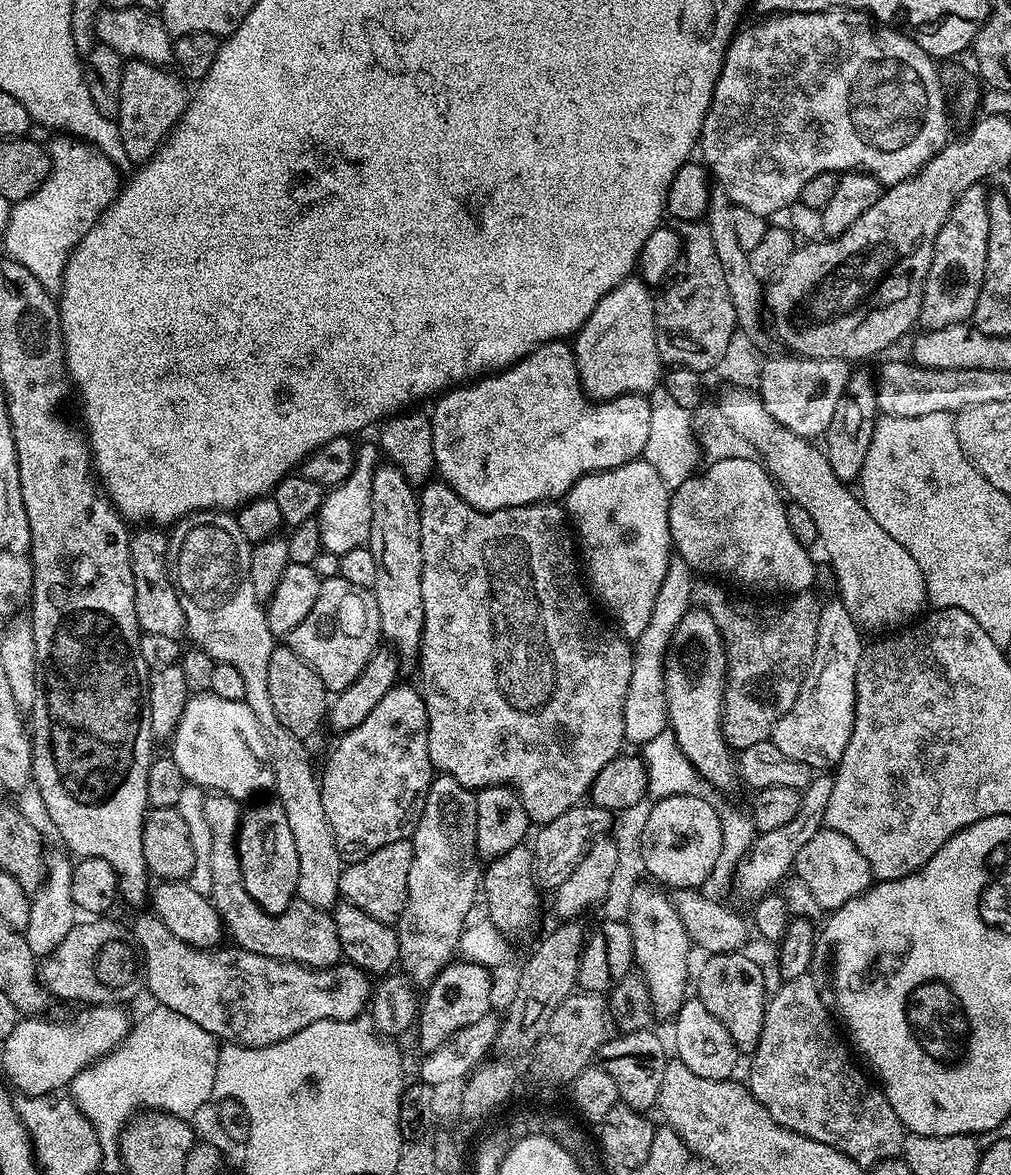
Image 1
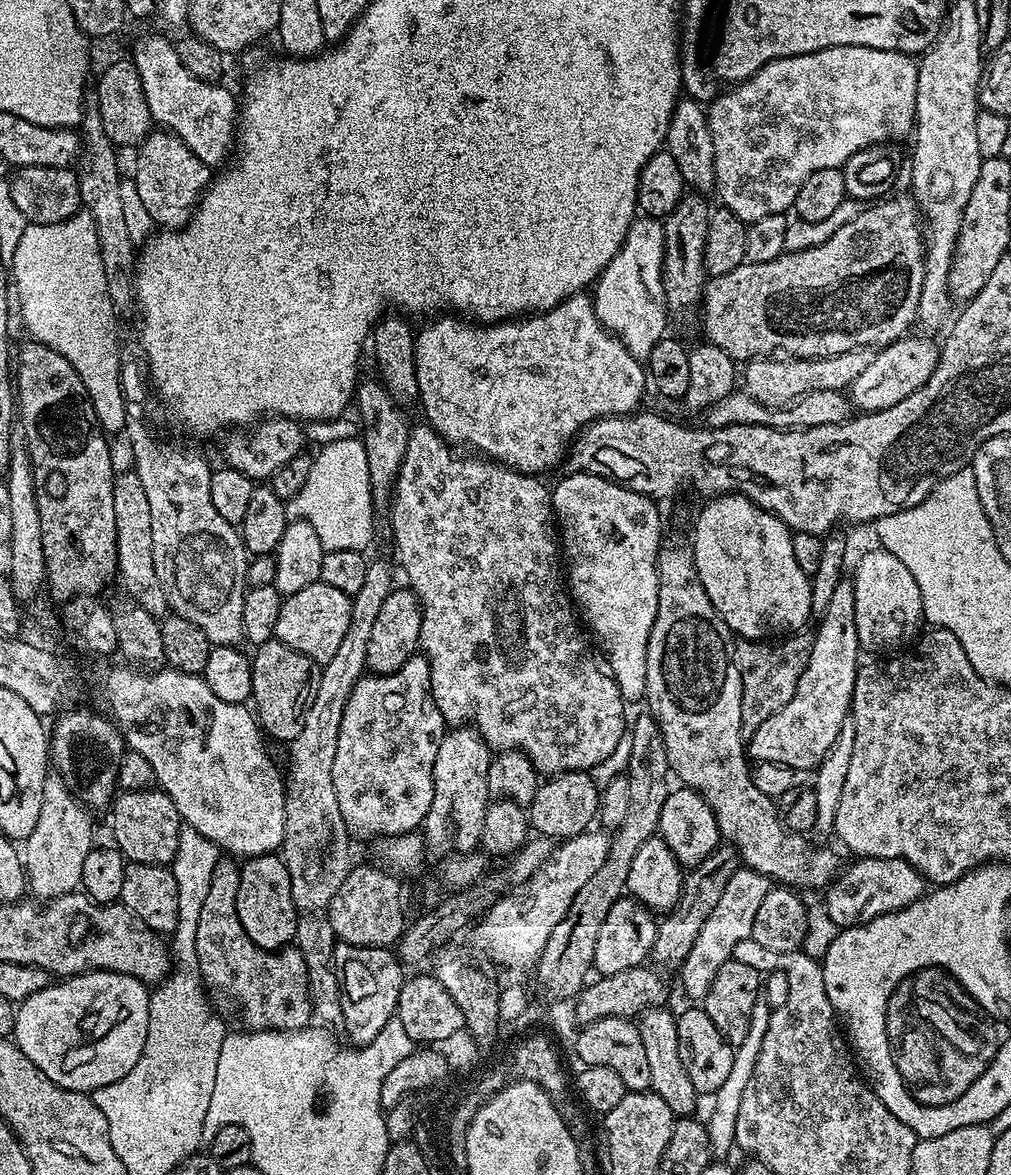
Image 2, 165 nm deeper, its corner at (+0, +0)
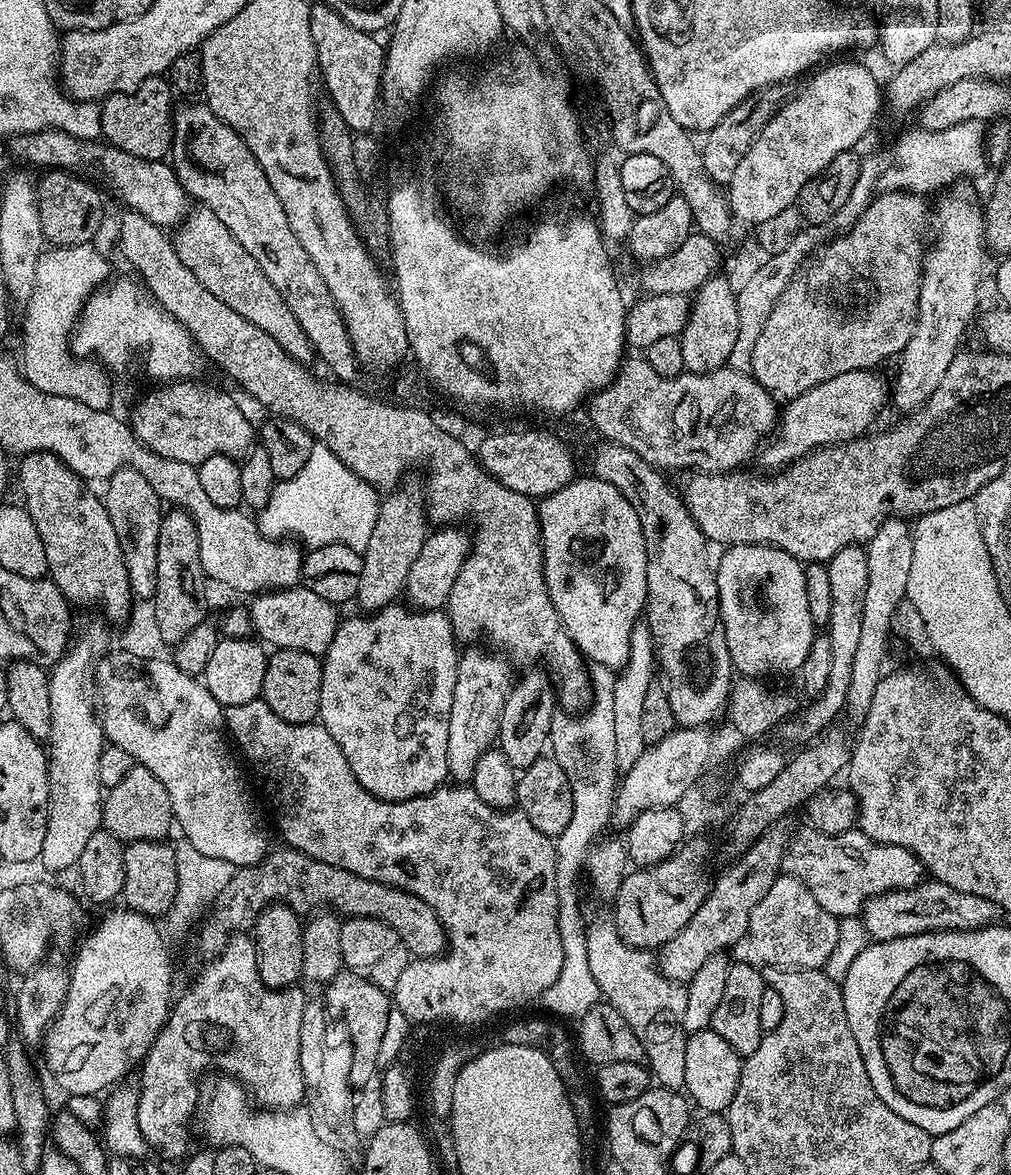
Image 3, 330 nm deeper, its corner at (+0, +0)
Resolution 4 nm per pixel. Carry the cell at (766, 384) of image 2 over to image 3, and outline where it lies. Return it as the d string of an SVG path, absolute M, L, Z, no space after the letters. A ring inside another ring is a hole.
M887 192L877 196L852 228L833 235L815 253L811 267L782 290L770 310L770 318L766 318L762 326L762 334L758 334L758 342L754 342L750 357L750 374L765 390L777 398L791 398L822 382L830 382L830 378L838 378L838 374L872 370L891 356L892 359L899 357L914 334L918 318L920 274L926 251L924 235L930 232L930 204L928 208L924 200L927 199L918 192ZM863 276L876 287L876 297L865 306L864 312L843 312L828 291L832 284L852 284Z

